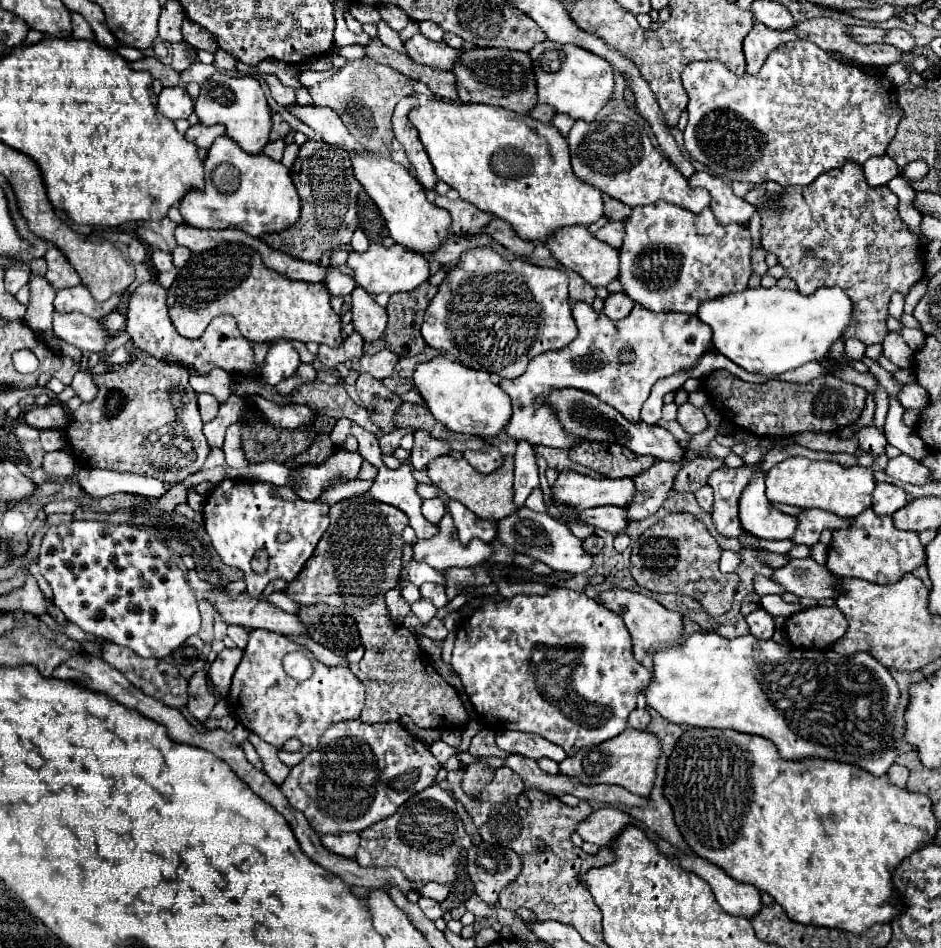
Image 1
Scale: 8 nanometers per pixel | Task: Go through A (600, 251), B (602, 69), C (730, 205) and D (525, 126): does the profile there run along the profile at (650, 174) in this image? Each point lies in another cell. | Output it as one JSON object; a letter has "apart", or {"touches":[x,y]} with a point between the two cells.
{"A":"apart","B":{"touches":[585,121]},"C":{"touches":[701,187]},"D":{"touches":[574,172]}}

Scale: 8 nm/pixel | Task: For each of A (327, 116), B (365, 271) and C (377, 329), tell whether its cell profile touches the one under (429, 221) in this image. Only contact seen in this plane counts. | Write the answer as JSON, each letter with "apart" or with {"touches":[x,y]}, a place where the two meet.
{"A":{"touches":[359,154]},"B":{"touches":[412,250]},"C":"apart"}

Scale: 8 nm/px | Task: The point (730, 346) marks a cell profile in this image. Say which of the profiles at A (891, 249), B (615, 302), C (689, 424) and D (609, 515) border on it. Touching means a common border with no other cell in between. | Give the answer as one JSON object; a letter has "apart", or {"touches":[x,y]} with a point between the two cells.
{"A":{"touches":[844,293]},"B":"apart","C":"apart","D":"apart"}

